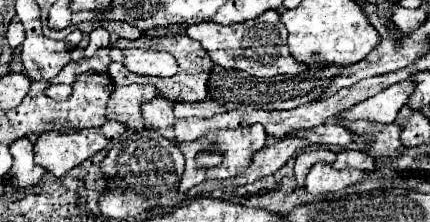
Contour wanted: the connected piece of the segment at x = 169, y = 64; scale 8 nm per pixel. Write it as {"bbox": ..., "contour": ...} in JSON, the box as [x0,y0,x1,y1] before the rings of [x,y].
{"bbox":[124,51,178,77],"contour":[[[124,51],[124,65],[140,75],[170,77],[178,71],[178,63],[168,51]]]}

